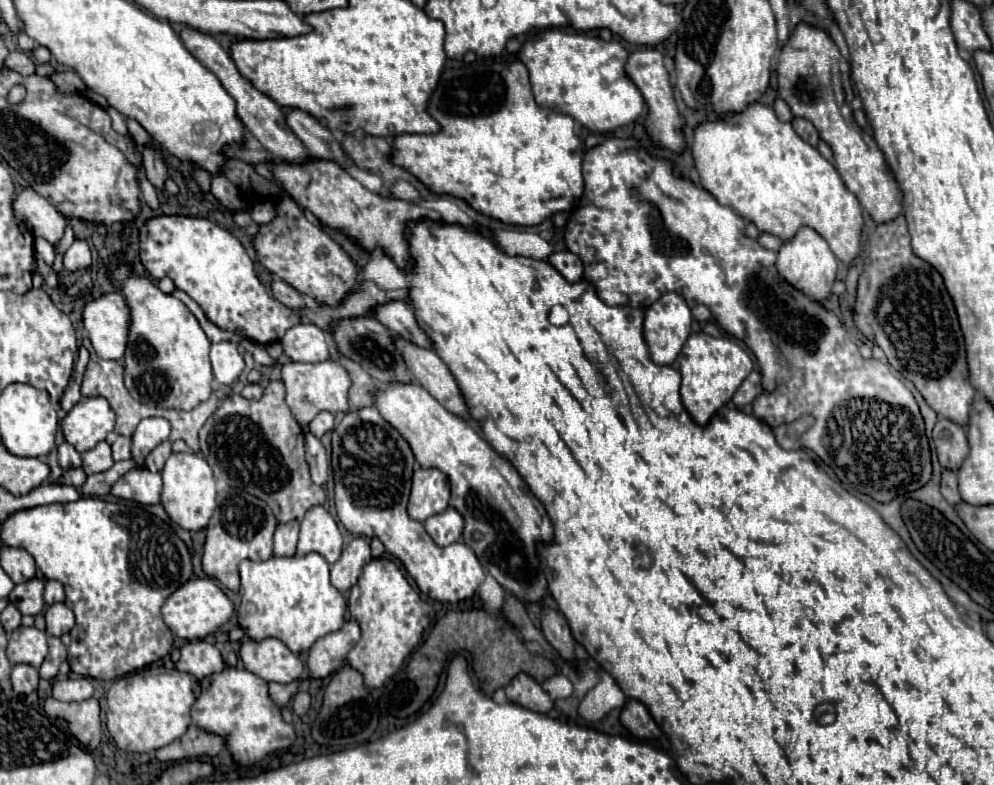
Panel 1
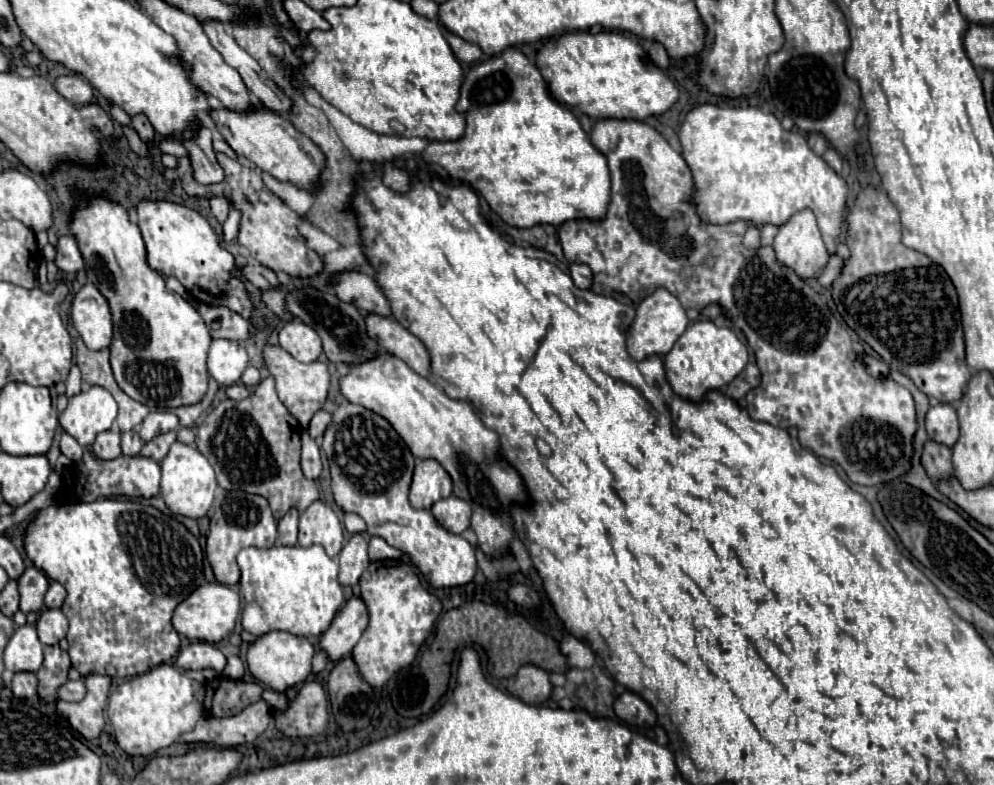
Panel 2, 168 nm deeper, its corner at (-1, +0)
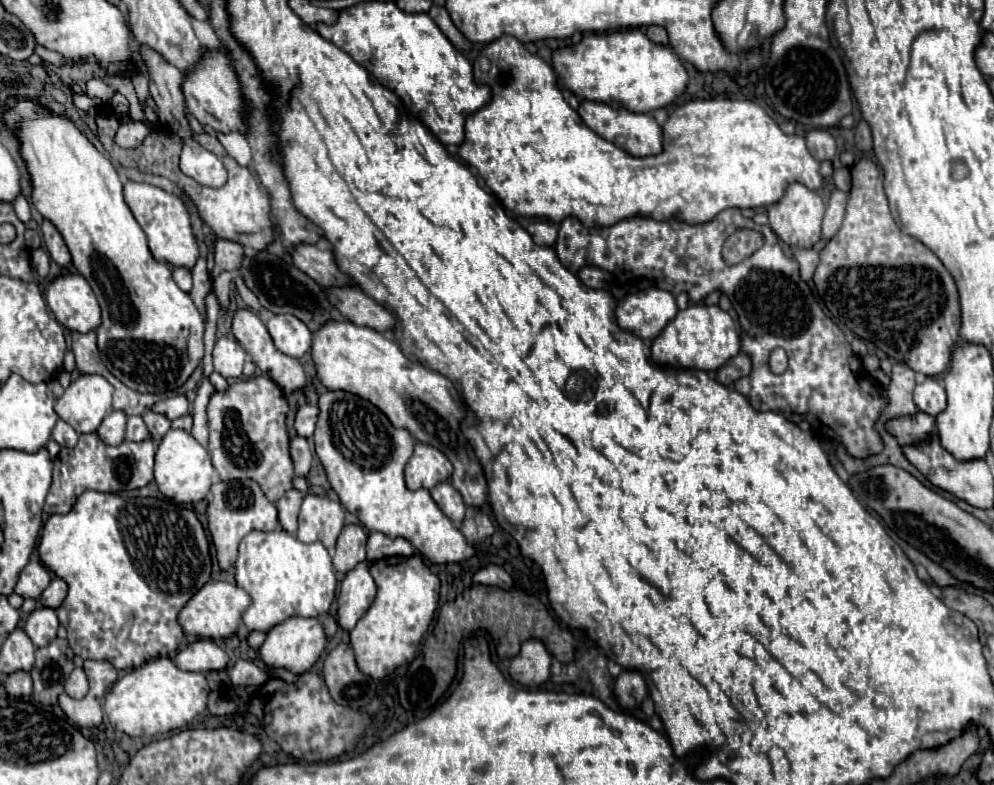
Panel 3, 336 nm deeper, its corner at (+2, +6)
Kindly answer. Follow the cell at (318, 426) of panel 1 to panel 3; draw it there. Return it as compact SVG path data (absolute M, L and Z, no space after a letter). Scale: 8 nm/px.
M303 405L303 407L299 407L297 417L295 417L297 435L311 437L315 427L317 427L317 417L319 417L319 407L317 405Z

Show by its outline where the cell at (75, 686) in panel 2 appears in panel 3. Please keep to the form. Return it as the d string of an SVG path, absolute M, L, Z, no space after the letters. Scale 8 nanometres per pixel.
M73 669L73 673L69 675L67 683L65 683L65 693L73 699L81 699L85 697L89 685L87 685L87 677L83 673L83 669Z

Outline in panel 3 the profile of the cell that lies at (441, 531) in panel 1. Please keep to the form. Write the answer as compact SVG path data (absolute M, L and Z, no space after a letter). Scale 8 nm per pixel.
M439 483L437 487L431 489L431 497L433 501L439 505L439 509L453 521L453 523L461 523L465 517L465 503L461 499L461 493L451 485L451 483Z

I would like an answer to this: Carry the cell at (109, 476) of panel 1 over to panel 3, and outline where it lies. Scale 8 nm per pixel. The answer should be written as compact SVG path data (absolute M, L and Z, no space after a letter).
M147 411L147 413L143 415L143 419L145 419L147 429L149 429L149 433L151 433L151 439L153 439L155 443L159 443L159 441L163 439L163 435L171 429L171 421L165 419L165 415L157 415L157 413L153 413L153 411Z

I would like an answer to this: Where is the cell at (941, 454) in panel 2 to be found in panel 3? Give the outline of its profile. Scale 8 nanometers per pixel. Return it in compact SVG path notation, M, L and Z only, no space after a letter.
M915 413L913 417L901 417L887 423L887 429L899 439L899 445L917 445L919 441L927 441L937 433L935 419L925 413Z

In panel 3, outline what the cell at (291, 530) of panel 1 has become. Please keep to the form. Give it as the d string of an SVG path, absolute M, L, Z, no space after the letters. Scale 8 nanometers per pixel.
M297 489L287 491L279 501L277 501L277 511L279 511L279 523L285 531L289 531L291 535L297 533L297 515L299 515L299 507L303 501L303 493Z

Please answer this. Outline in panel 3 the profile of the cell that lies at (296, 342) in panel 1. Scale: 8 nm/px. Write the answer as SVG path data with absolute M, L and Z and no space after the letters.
M275 315L267 321L275 347L291 357L303 357L311 349L313 333L295 315Z

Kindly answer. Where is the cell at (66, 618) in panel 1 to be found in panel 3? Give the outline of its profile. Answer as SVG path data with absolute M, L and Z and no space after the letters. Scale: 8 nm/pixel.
M37 607L25 623L25 631L37 647L49 645L55 639L57 629L59 629L59 617L57 611L51 607Z

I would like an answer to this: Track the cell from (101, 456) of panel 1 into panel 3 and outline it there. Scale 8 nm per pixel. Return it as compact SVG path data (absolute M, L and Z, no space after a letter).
M111 411L103 423L97 429L97 435L101 441L109 443L109 445L117 445L123 443L125 437L125 423L127 423L127 415L121 415L121 411Z

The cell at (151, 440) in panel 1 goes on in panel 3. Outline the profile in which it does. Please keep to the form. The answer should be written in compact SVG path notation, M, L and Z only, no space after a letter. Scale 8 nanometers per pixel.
M177 395L177 397L171 397L171 399L165 399L165 401L159 401L153 405L153 411L155 413L161 413L165 415L167 419L177 419L181 415L187 415L189 411L189 401L185 395Z

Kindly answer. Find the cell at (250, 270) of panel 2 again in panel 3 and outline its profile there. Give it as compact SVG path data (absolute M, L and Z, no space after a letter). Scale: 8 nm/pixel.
M215 241L215 267L213 267L213 277L217 277L221 271L239 271L245 259L245 251L239 243L233 241Z

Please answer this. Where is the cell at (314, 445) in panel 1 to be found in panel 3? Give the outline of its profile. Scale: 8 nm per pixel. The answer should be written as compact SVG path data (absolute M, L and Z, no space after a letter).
M297 435L297 437L291 439L291 457L293 457L293 463L295 463L295 475L307 477L307 473L311 469L313 453L311 453L311 447L309 447L305 437Z

